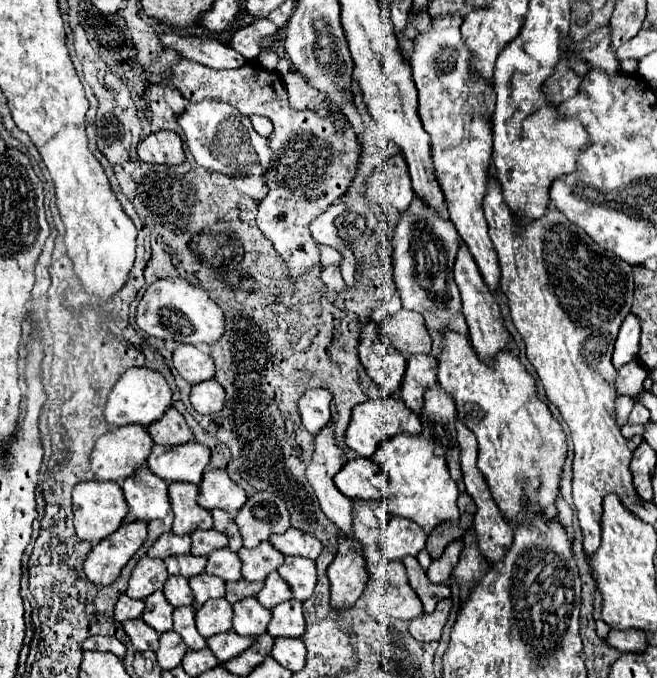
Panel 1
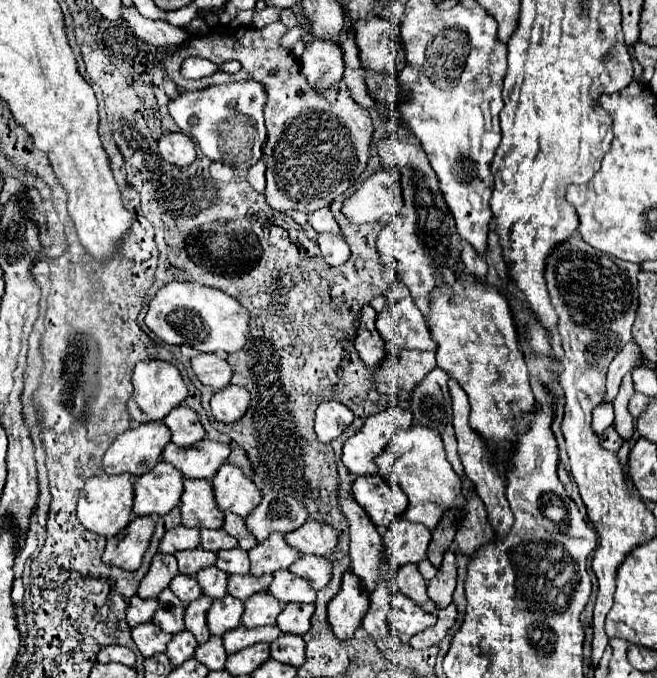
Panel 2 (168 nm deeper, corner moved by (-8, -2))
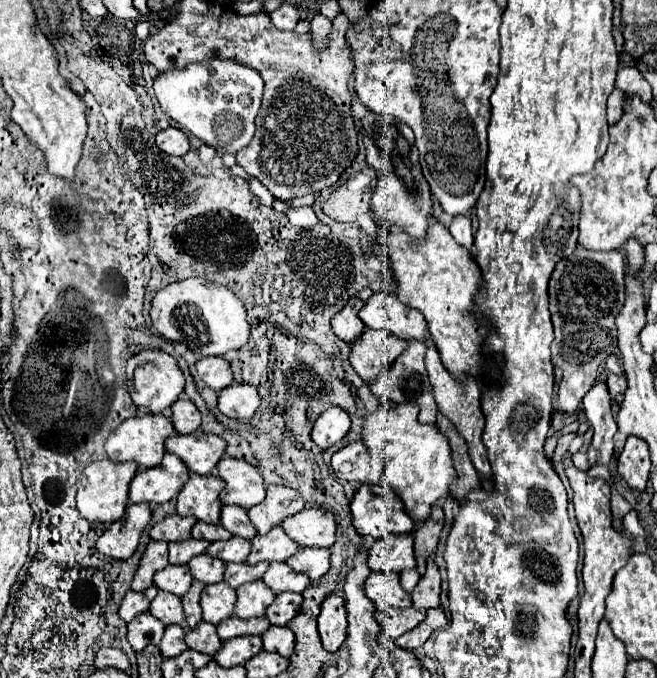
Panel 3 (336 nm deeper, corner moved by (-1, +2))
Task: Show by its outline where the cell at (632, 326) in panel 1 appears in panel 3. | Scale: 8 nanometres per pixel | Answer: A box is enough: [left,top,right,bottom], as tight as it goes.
[583,380,617,468]

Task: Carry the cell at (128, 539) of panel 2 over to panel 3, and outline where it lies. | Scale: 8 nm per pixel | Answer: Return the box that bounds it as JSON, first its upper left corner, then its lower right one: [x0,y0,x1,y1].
[97,504,151,560]

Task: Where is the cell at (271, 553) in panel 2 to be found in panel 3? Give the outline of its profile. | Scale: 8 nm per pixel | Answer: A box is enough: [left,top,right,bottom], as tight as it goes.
[247,526,299,564]

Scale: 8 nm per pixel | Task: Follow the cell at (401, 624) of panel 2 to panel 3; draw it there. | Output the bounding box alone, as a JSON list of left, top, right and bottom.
[375,608,425,640]

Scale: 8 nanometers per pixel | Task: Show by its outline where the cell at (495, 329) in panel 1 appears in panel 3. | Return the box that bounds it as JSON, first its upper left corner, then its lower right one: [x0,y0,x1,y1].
[449,216,473,250]

